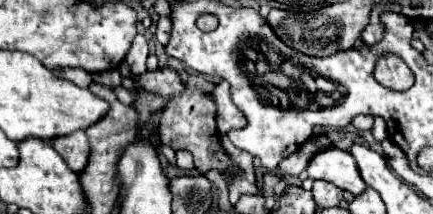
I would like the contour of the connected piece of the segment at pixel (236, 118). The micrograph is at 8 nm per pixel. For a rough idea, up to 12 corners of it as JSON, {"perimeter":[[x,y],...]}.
{"perimeter":[[230,83],[214,89],[218,131],[246,127],[246,117],[230,97]]}

